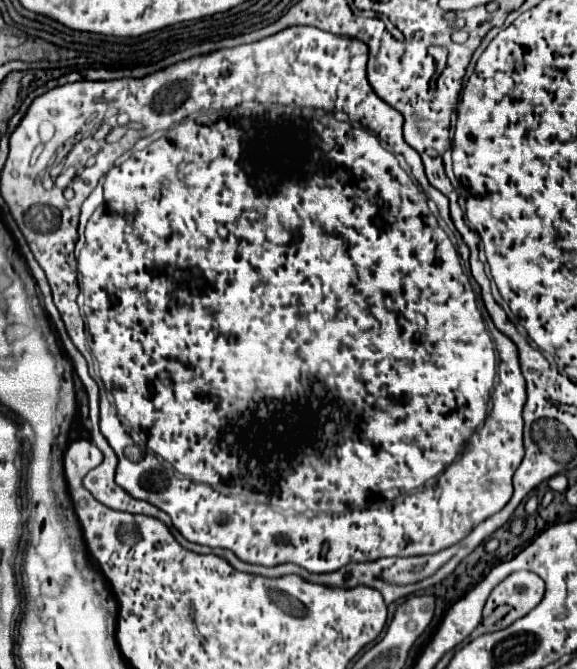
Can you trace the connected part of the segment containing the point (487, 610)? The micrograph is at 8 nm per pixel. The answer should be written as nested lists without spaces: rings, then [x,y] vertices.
[[[513,572],[491,592],[483,608],[483,620],[473,630],[469,640],[511,626],[517,618],[525,616],[541,602],[543,592],[545,584],[537,574]]]

